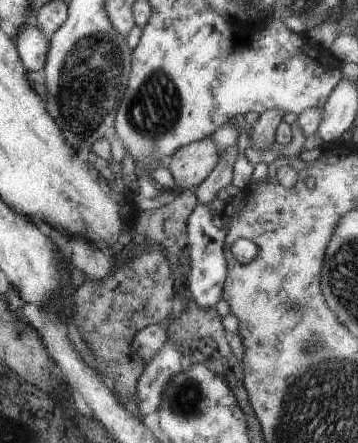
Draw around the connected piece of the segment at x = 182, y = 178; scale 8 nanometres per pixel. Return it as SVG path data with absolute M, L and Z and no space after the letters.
M211 137L191 143L175 151L167 167L178 191L195 190L211 174L218 163L218 150Z

